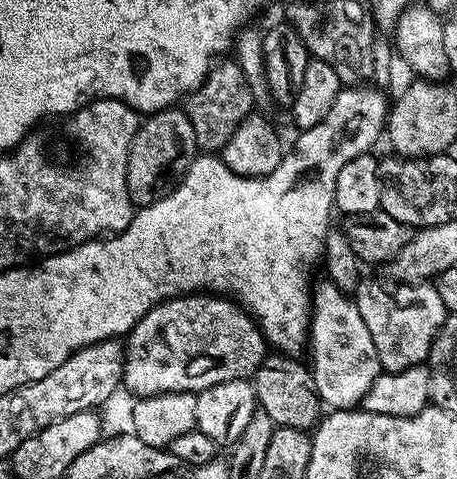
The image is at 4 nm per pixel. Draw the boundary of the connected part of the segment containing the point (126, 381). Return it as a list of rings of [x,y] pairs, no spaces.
[[[191,293],[189,295],[176,295],[173,299],[166,299],[163,303],[157,303],[124,339],[124,358],[122,360],[121,386],[127,387],[134,397],[145,397],[147,395],[163,395],[164,393],[184,393],[185,391],[199,392],[204,389],[212,389],[212,385],[220,385],[224,381],[233,379],[250,379],[254,372],[261,367],[268,354],[268,344],[262,335],[262,330],[255,323],[254,318],[238,304],[233,298],[213,293]]]

